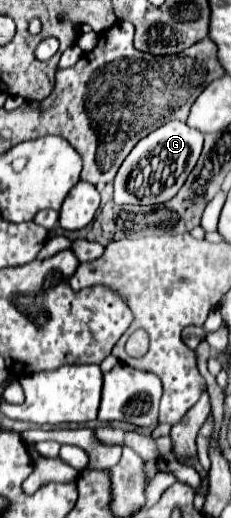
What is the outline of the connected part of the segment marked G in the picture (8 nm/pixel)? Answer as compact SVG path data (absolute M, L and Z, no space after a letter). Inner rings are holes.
M172 120L160 126L158 130L150 132L134 146L134 150L122 162L114 180L114 202L116 204L164 204L168 198L174 198L176 192L186 182L192 168L196 166L198 156L202 152L202 142L204 142L204 134L180 120ZM140 160L156 160L156 164L152 164L156 172L148 176L148 180L152 180L152 188L148 188L144 196L136 196L136 192L128 192L128 180L132 180L132 172L136 172L136 164L140 164Z

